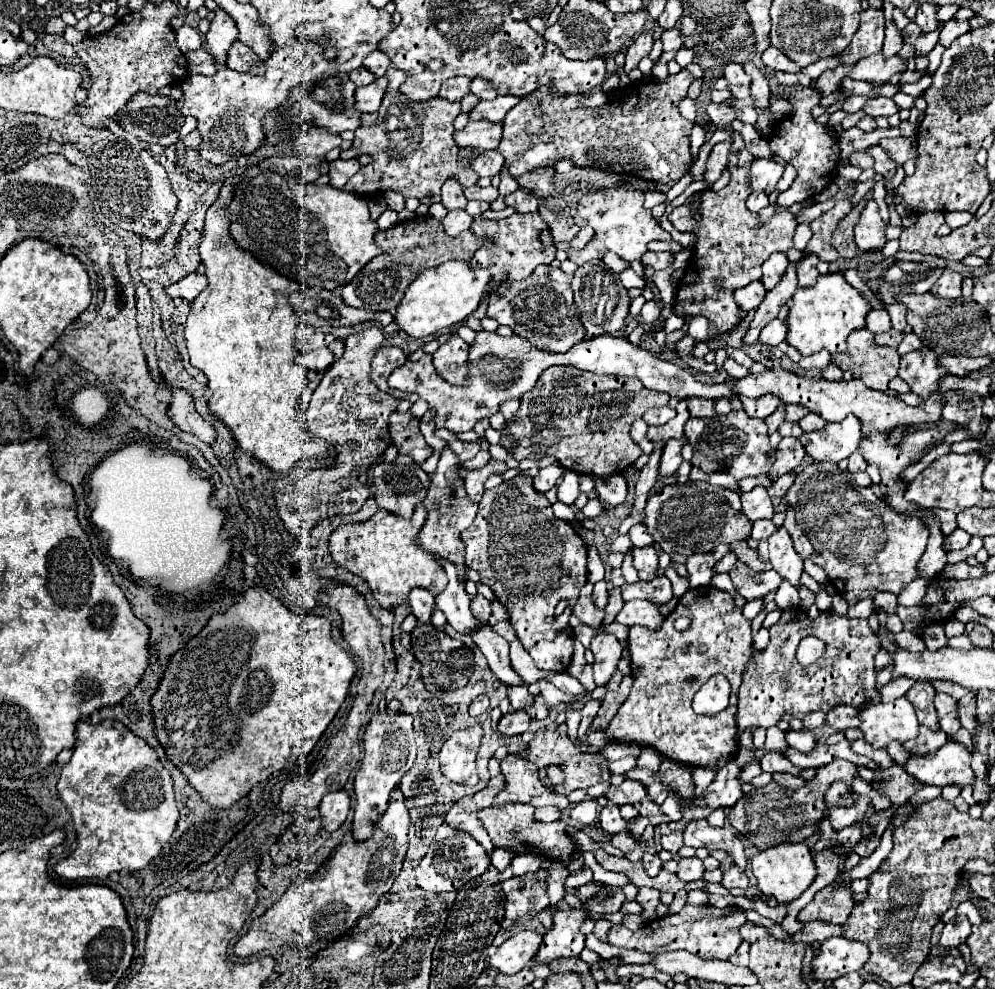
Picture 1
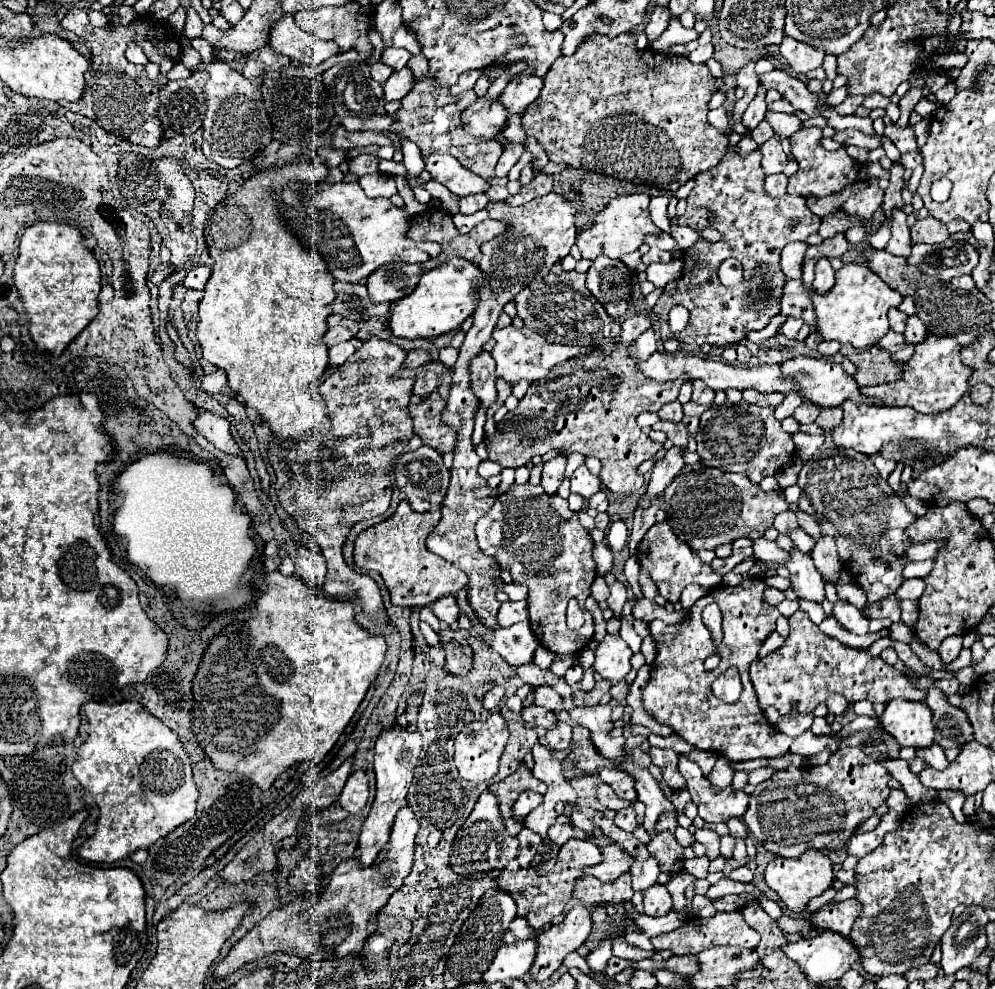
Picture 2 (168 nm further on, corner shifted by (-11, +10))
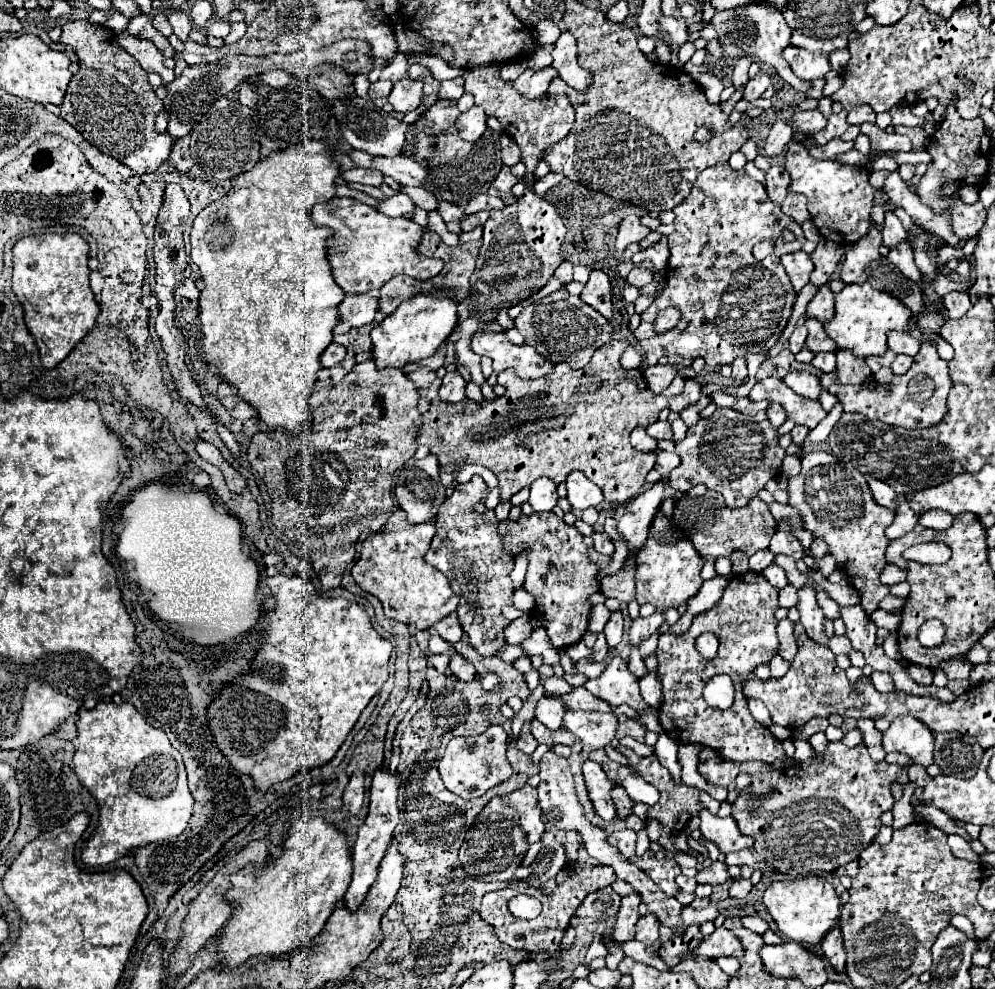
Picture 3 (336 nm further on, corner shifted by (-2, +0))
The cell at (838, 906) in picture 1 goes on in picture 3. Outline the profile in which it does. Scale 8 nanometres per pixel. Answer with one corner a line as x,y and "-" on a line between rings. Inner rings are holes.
832,929
822,943
822,953
828,959
830,967
836,973
844,973
844,965
846,965
846,953
844,953
844,943
842,943
842,933
840,929

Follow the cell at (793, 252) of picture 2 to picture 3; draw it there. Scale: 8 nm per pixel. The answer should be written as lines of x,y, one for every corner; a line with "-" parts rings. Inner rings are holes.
794,251
794,253
782,255
782,265
796,291
800,291
810,281
810,273
814,271
814,263
812,263
810,255
804,251

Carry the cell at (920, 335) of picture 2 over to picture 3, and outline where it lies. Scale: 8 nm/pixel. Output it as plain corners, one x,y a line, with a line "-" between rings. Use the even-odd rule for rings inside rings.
898,355
896,361
890,365
890,369
892,369
894,375
904,375
904,373
910,369
910,365
912,365
912,357
908,357
908,355

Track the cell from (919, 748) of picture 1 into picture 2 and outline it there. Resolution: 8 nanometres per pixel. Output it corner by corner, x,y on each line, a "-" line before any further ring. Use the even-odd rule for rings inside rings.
937,743
929,745
927,749
917,749
917,757
921,757
927,765
931,765
931,767
935,767
939,771
949,765
949,761
947,761
947,757
943,753
943,747
937,745

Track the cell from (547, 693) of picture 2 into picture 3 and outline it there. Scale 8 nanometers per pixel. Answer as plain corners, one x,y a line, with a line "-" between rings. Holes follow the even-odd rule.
542,697
536,707
536,719
544,723
548,729
556,731
564,725
564,713
566,713
566,703
562,699
548,699

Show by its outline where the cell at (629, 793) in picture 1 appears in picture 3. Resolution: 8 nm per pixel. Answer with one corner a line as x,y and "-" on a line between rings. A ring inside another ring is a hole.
584,761
582,773
584,773
584,783
586,783
588,797
594,805
596,815
600,815
606,821
612,821
616,817
614,803
610,797
612,781
606,777
606,773
600,769
600,765
594,761

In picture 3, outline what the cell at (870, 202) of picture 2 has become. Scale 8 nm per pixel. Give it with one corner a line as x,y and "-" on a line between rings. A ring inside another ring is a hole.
790,143
786,151
786,169
792,177
790,191
806,195
810,217
824,237
828,237
830,233
838,233
840,239
844,239
842,243
856,243
868,233
872,225
870,211
874,207
874,193
876,193
876,189
868,183
870,177
868,167
818,161
808,155
802,143

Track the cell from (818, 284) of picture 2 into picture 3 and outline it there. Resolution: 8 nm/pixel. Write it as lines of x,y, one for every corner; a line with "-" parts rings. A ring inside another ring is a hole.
822,285
820,291
814,295
814,299
808,303
806,315
812,319
818,319
822,323
830,321
834,317
834,293
828,285

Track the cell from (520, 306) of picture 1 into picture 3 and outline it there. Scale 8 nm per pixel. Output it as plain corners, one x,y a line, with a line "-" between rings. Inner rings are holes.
566,289
548,295
540,303
532,303
514,319
514,323
526,343
540,355
546,355
552,363
564,361
572,369
582,369
592,359
594,351
612,339
612,325
598,315
598,311
586,307
580,297
572,297

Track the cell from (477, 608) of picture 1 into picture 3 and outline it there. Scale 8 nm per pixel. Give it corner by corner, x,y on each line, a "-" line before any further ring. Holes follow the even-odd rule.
524,615
506,627
506,641
510,645
520,645
524,639
530,637
530,633
532,633
532,625
530,625
528,617

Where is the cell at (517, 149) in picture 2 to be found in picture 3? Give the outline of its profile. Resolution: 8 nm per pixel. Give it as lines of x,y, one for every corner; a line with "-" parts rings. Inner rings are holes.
502,167
500,175
494,179
492,185
494,185
498,191
502,191
502,193
510,193
516,183
518,183
518,177
514,177
514,175
510,173
510,167

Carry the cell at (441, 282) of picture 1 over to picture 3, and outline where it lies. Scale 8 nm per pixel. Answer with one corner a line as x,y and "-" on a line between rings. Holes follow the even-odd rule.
444,293
416,295
410,301
400,303
400,307
392,315
388,315
378,327
374,327
370,333
376,367
402,369
408,363
416,363
432,357
456,327
458,321
456,307
458,303
452,297
446,297

